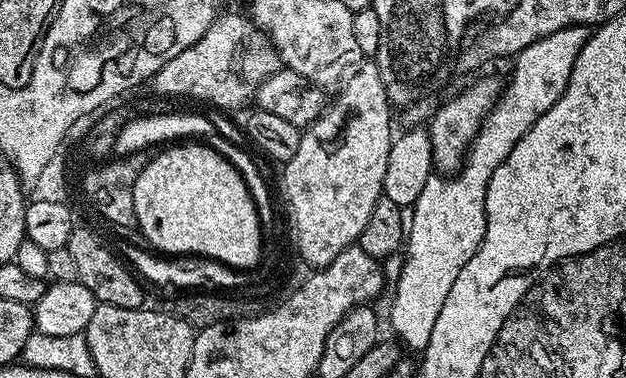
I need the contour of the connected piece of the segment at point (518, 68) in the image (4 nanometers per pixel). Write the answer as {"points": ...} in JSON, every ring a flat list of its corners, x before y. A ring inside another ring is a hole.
{"points":[[565,27,548,37,540,37,540,41,528,45,528,49,513,56,514,72,510,75,510,84,505,84,498,102,486,114,478,136,466,152,462,168,449,177,442,173,431,174,424,189,420,189,420,197,416,197,408,215,408,234,404,240,406,260,398,271,398,284,394,287,394,300,390,303,390,327,395,335,393,338,405,350,406,347,415,353,426,350,432,337,432,328,436,326,436,317,440,317,440,309,444,309,444,301,448,301,448,292,452,290,456,277,460,277,460,269,464,269,464,265,472,261,478,246,482,244,486,232,486,190,488,181,492,181,492,173,496,173,496,165,503,163,508,153,512,153,516,141,520,141,520,137,524,137,524,133,528,133,528,129,536,125,538,118,548,113,548,109,552,109,556,101,560,101,568,85,568,77,572,77,572,65,576,65,576,57,580,57,580,49,584,49,591,34,591,28,588,27]]}

